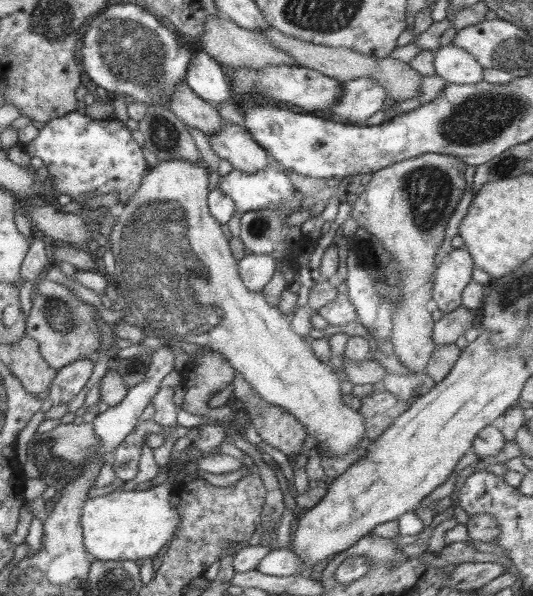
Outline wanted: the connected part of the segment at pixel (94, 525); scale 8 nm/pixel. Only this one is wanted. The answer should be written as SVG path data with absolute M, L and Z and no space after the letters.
M172 466L172 478L167 479L166 481L158 484L151 489L145 489L142 491L137 491L136 488L134 490L122 490L116 489L113 492L110 492L106 495L96 496L95 498L86 499L84 501L84 506L82 507L82 512L80 514L80 525L83 529L83 544L86 548L86 551L95 559L97 560L104 560L104 561L124 561L124 560L132 560L136 561L137 559L146 559L146 558L153 558L154 556L158 555L160 549L162 547L166 547L166 543L174 538L177 529L179 528L180 519L177 516L176 511L174 510L174 506L170 506L170 493L172 492L173 487L176 485L175 480L177 476L173 473L174 467Z

